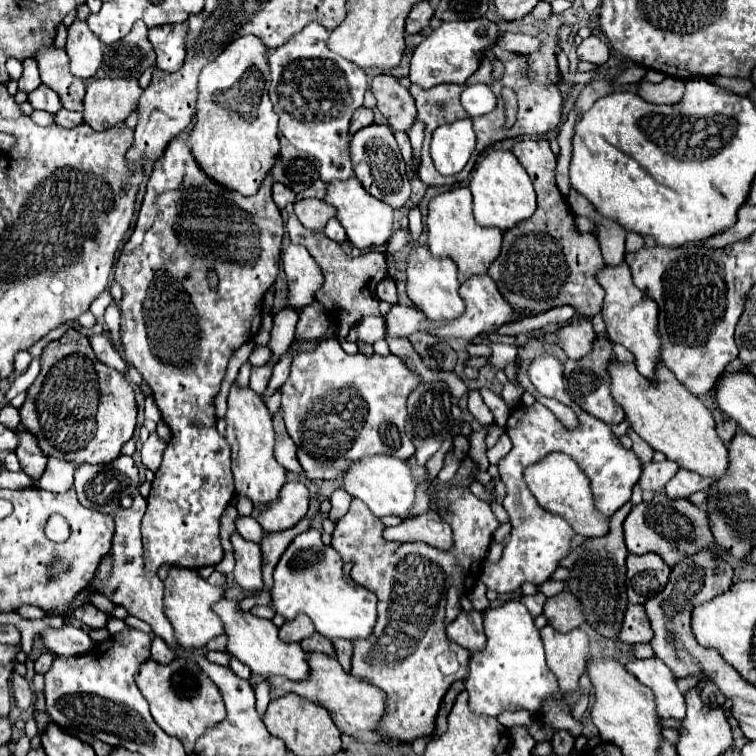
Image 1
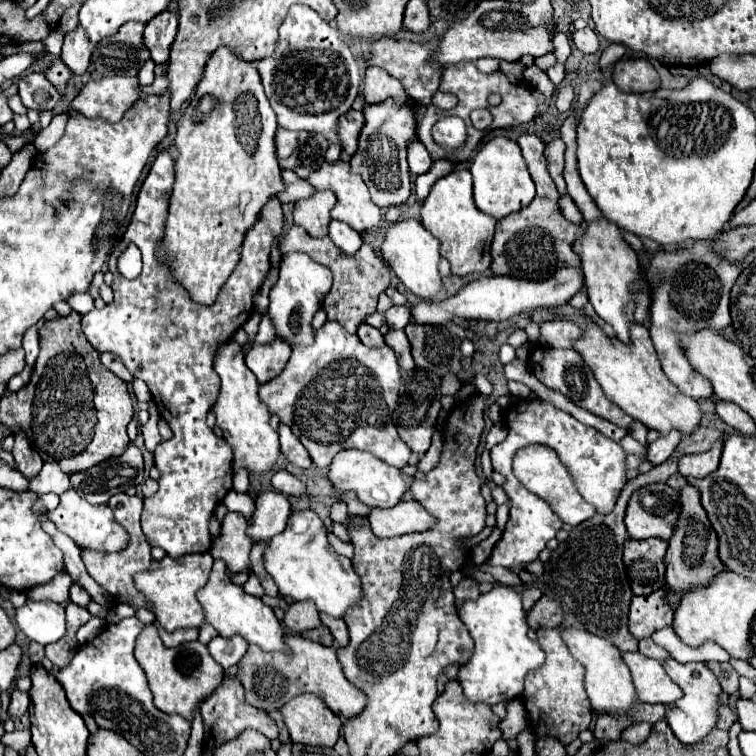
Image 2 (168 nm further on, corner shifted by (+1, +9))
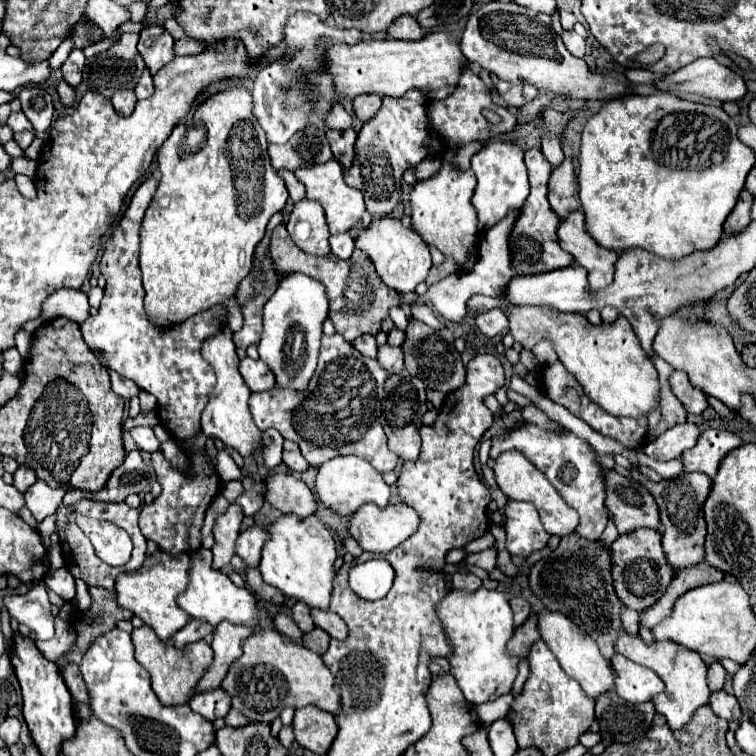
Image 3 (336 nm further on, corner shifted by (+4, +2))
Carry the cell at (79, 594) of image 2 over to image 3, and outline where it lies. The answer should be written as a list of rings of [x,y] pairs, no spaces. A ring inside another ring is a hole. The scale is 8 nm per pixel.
[[[62,567],[62,569],[50,569],[50,575],[46,575],[44,583],[48,585],[48,589],[52,589],[64,601],[72,601],[76,597],[74,577],[70,575],[70,571],[66,571],[66,567]]]

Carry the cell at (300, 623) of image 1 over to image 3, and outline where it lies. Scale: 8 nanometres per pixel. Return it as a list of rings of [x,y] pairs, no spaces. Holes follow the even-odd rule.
[[[296,603],[292,607],[292,619],[300,627],[302,633],[310,633],[316,627],[312,621],[312,615],[310,615],[310,607],[306,607],[306,603]]]

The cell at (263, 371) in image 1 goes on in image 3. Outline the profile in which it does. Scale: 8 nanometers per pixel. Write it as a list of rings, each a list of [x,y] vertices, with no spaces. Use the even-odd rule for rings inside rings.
[[[246,355],[244,359],[240,359],[240,373],[244,375],[250,391],[266,391],[276,385],[274,373],[270,371],[270,367],[266,367],[262,359],[250,359]]]

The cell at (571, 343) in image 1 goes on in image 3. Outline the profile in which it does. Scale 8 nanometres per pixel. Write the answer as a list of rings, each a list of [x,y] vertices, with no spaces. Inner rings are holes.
[[[540,341],[532,351],[534,351],[536,359],[540,361],[540,365],[550,365],[550,363],[554,363],[558,359],[558,355],[556,355],[556,351],[552,347],[552,341]]]

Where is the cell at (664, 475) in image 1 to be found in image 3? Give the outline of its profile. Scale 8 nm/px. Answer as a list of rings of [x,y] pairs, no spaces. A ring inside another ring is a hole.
[[[682,423],[664,431],[658,439],[648,441],[642,447],[642,451],[652,459],[670,461],[670,459],[678,459],[686,449],[694,447],[698,437],[700,437],[700,431],[694,423]]]

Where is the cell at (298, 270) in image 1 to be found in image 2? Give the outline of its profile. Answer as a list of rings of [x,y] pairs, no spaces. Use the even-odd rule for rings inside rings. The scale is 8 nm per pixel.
[[[293,252],[283,256],[281,260],[281,272],[277,284],[269,292],[269,308],[267,316],[271,318],[275,326],[275,334],[293,346],[309,346],[313,344],[315,330],[311,326],[311,320],[315,312],[321,308],[321,300],[327,296],[331,288],[331,272],[329,268],[313,262],[303,252]]]

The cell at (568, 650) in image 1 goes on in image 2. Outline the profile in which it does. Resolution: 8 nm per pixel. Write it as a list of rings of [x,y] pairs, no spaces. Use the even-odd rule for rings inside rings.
[[[559,628],[537,630],[537,642],[545,652],[545,664],[537,672],[525,676],[523,704],[529,712],[529,724],[535,736],[551,736],[561,740],[561,744],[571,744],[581,730],[589,728],[593,710],[583,688],[583,666],[569,654],[565,642],[561,640]]]

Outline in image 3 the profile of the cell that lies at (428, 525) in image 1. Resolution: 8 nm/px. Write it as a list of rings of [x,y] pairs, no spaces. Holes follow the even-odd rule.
[[[368,503],[362,511],[352,515],[348,531],[364,551],[388,553],[406,541],[418,525],[418,513],[406,503],[394,503],[384,509]]]

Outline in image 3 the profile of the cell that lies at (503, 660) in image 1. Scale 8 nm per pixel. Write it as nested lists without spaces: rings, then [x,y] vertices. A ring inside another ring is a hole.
[[[480,587],[476,593],[450,591],[442,603],[438,603],[436,613],[446,629],[448,641],[454,647],[450,661],[450,673],[458,681],[464,697],[472,705],[482,705],[494,701],[506,693],[518,675],[520,659],[510,655],[506,643],[514,635],[512,609],[502,591],[488,591]]]

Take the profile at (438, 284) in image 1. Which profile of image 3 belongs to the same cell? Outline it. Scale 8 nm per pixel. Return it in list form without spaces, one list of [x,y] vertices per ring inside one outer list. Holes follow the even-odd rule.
[[[382,217],[374,221],[372,227],[368,227],[366,231],[362,231],[360,237],[356,237],[356,247],[370,257],[376,267],[376,273],[384,279],[384,283],[402,295],[414,293],[416,285],[428,277],[428,271],[432,267],[430,251],[424,239],[414,229],[404,227],[398,219]]]

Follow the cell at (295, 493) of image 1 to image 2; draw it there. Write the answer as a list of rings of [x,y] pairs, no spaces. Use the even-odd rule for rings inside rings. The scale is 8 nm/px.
[[[261,492],[257,498],[257,508],[255,514],[249,520],[249,536],[253,542],[261,542],[261,540],[271,540],[273,536],[281,534],[285,530],[287,518],[291,514],[291,504],[287,500],[287,496],[283,496],[281,492]]]

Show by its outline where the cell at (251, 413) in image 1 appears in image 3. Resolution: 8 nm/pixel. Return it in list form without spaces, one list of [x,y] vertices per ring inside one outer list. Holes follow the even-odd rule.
[[[224,327],[218,335],[206,339],[206,343],[202,345],[202,357],[214,367],[214,373],[218,377],[210,403],[202,411],[202,433],[208,437],[220,439],[226,447],[238,451],[242,457],[254,455],[262,447],[262,431],[254,425],[250,409],[248,409],[248,399],[252,391],[246,387],[238,371],[238,355],[234,351],[230,327]]]

